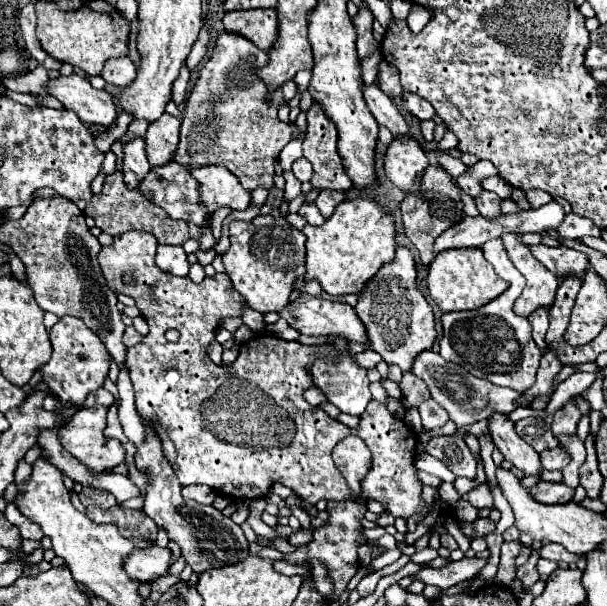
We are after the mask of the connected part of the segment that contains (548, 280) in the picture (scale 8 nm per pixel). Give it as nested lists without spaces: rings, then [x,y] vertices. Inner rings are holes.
[[[503,235],[503,245],[509,253],[511,263],[525,277],[525,289],[513,303],[513,311],[517,315],[529,317],[539,307],[551,307],[555,291],[559,287],[559,277],[541,265],[525,245],[517,245],[517,235]]]

